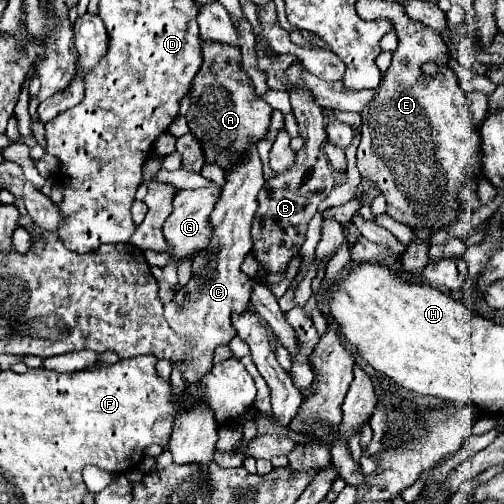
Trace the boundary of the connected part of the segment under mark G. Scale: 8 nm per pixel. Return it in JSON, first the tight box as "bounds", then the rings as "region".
{"bounds":[164,181,222,261],"region":[[[212,181],[210,187],[204,187],[204,189],[180,189],[176,191],[174,195],[174,211],[170,213],[170,217],[164,221],[164,235],[166,235],[166,241],[168,241],[168,253],[180,261],[182,257],[190,257],[190,253],[194,249],[200,249],[204,245],[210,243],[210,237],[212,237],[212,223],[210,223],[210,215],[214,211],[214,205],[218,201],[222,193],[222,187],[218,183]]]}

